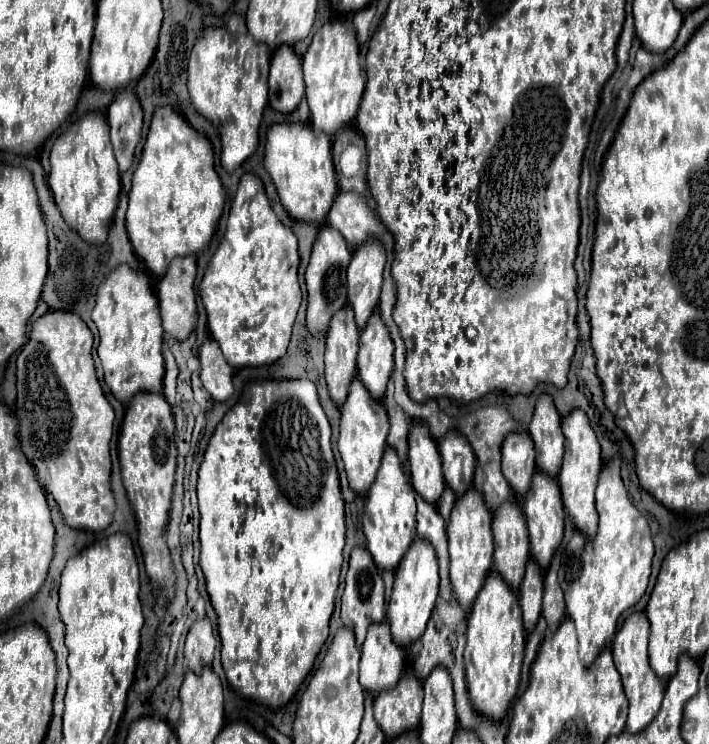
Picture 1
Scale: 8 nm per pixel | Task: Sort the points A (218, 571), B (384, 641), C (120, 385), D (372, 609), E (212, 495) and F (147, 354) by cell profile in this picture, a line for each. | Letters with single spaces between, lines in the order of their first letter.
A E
B
C F
D

